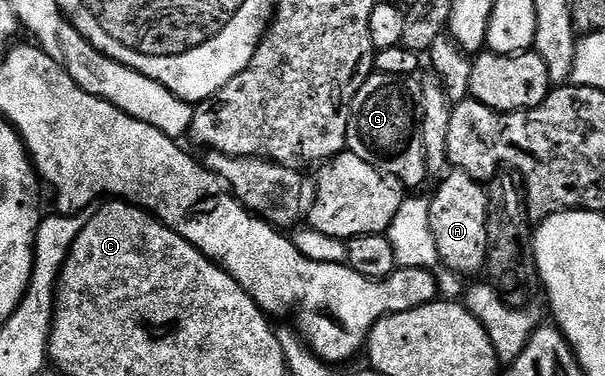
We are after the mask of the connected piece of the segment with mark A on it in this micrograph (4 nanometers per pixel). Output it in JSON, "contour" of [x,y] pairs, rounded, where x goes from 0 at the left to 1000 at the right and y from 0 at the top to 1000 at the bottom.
{"contour":[[[749,449],[736,471],[737,476],[724,492],[716,529],[707,532],[712,620],[719,630],[719,662],[726,662],[731,702],[744,710],[754,731],[774,737],[788,718],[793,723],[802,707],[802,601],[808,521],[803,500],[790,479],[779,473],[770,455]]]}

